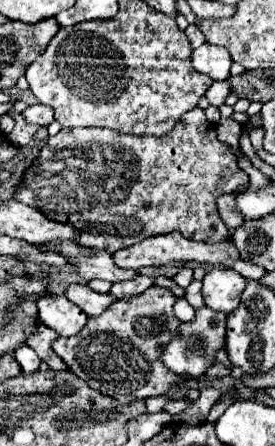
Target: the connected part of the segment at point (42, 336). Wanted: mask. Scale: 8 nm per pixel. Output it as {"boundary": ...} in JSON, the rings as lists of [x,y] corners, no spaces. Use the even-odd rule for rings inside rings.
{"boundary":[[[37,321],[37,331],[33,333],[33,337],[27,339],[27,345],[33,347],[37,351],[37,355],[51,367],[51,369],[67,369],[65,363],[55,355],[55,351],[51,349],[51,341],[55,341],[59,335],[53,333],[53,329],[45,327],[41,321]]]}

